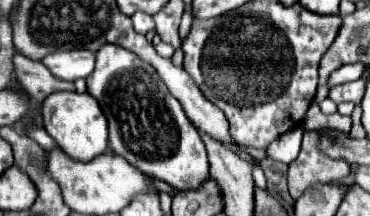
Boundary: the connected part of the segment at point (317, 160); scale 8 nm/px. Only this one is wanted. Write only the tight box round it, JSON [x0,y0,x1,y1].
[287,131,349,199]

